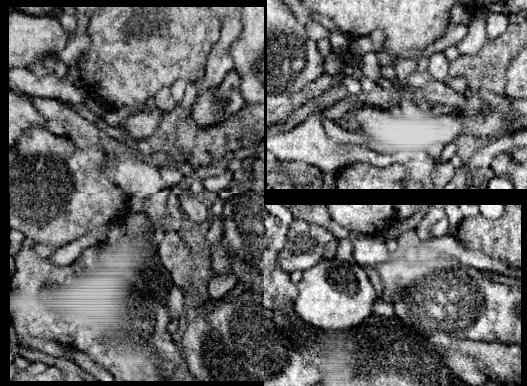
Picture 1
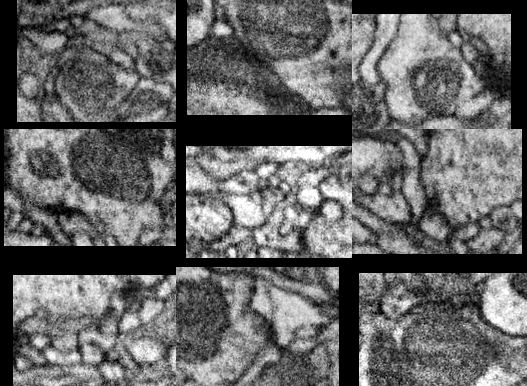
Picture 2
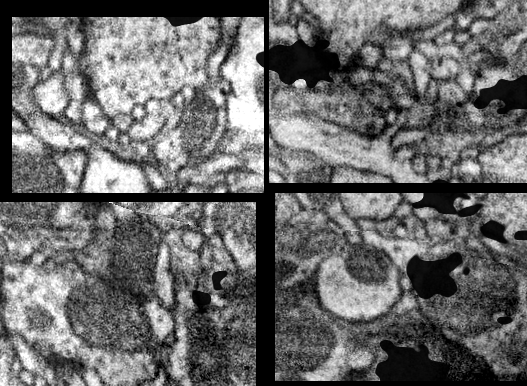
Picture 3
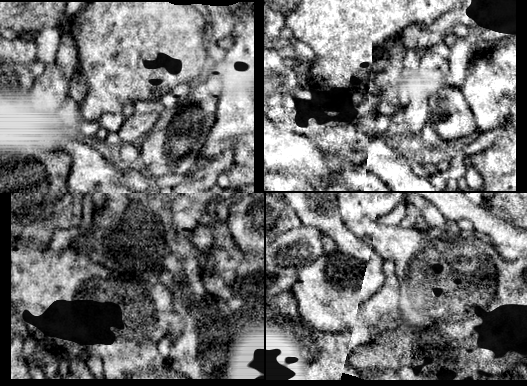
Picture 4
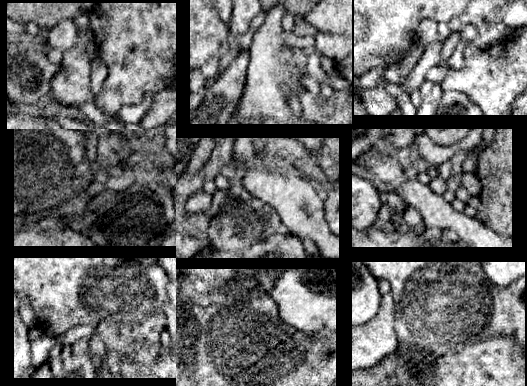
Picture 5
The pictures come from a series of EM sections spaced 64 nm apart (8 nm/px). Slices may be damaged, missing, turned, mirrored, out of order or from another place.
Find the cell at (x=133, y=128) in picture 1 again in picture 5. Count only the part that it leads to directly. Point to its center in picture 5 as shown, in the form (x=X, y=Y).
(x=158, y=116)

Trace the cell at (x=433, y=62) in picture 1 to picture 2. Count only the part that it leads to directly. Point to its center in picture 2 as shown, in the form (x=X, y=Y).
(x=92, y=356)

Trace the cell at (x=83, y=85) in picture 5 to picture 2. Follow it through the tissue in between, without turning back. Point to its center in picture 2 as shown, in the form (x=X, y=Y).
(x=395, y=209)

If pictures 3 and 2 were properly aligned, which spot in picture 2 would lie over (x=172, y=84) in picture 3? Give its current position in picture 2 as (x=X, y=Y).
(x=517, y=195)

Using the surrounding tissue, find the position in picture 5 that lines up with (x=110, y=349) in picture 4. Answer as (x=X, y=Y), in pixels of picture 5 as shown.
(x=113, y=336)

